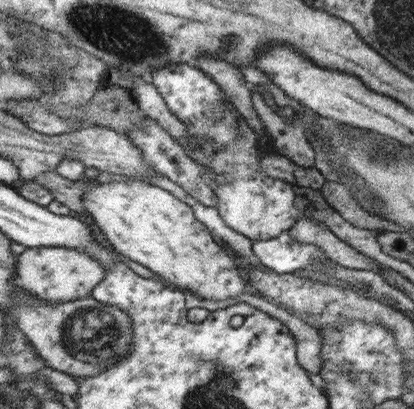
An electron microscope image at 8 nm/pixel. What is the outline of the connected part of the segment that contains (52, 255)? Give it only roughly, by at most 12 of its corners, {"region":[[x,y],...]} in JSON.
{"region":[[28,247],[12,285],[50,304],[90,297],[107,270],[86,251]]}

